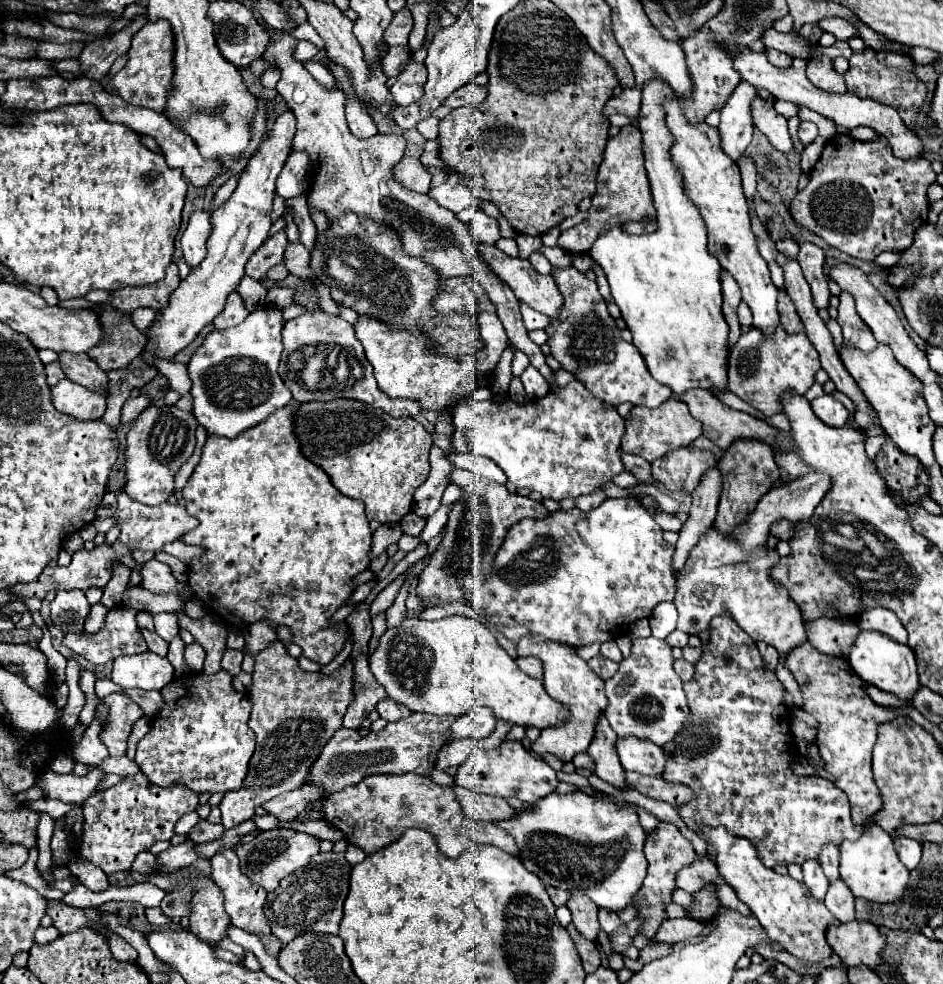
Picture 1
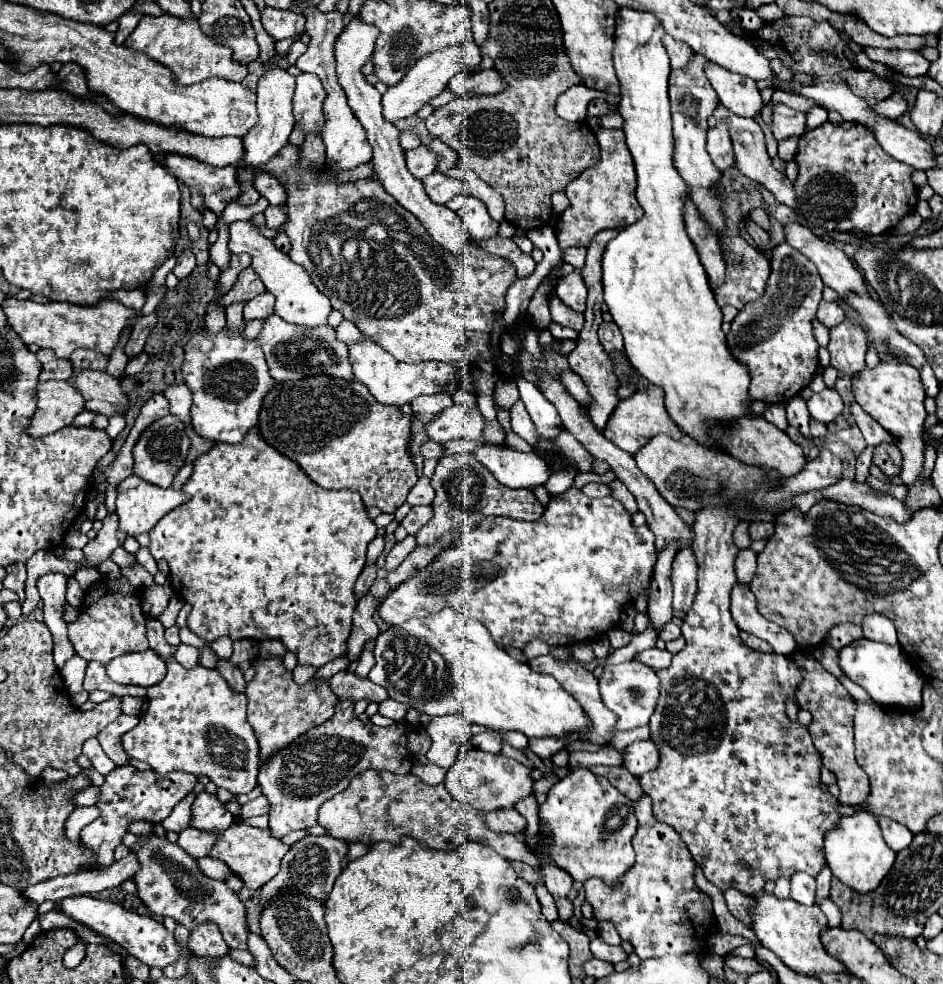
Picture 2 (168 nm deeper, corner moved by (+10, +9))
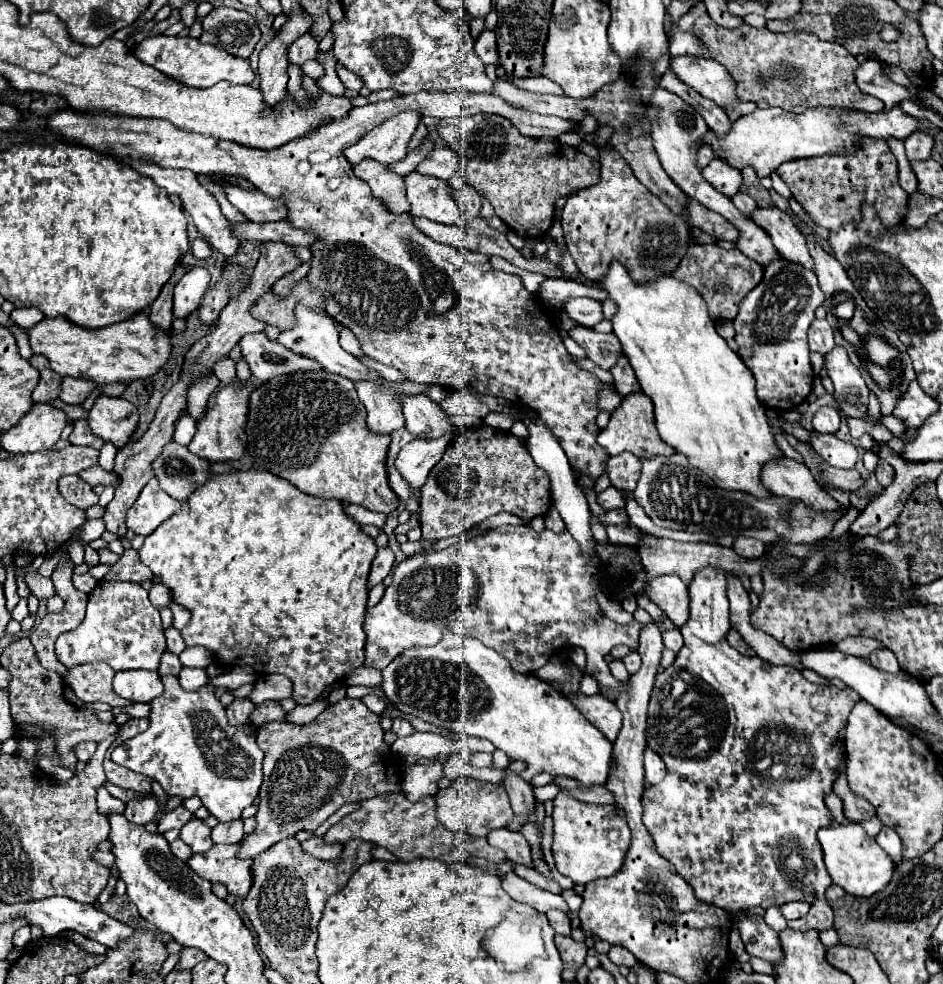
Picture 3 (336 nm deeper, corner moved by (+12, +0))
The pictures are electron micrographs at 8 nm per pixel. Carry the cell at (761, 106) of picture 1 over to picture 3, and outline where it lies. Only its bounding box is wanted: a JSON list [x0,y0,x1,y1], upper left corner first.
[670,56,740,108]

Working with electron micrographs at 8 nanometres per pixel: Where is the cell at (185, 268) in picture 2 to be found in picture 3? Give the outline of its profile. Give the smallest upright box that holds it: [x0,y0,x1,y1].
[174,272,210,320]

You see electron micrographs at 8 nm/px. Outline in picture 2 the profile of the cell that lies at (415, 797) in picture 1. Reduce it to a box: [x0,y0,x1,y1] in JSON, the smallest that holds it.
[318,771,540,867]

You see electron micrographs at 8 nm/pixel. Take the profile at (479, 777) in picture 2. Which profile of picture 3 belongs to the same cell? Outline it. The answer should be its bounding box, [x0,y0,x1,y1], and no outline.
[436,780,512,838]

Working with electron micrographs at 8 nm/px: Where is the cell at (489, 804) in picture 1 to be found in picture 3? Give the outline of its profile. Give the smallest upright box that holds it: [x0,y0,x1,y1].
[488,828,532,868]

